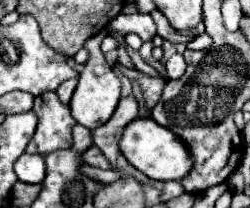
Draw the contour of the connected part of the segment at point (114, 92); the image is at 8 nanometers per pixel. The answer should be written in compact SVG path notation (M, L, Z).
M99 33L99 35L91 37L85 43L85 49L89 51L89 59L87 59L87 63L83 65L83 69L79 73L79 83L77 83L77 87L73 91L73 97L71 97L71 103L69 103L73 119L79 125L87 127L87 129L95 129L95 127L107 123L109 117L113 115L117 103L119 103L119 97L121 97L121 81L117 79L113 67L107 65L105 57L103 57L103 53L99 49L99 45L101 45L101 41L103 41L105 35L107 33Z

